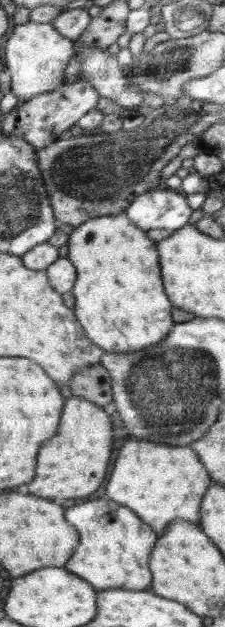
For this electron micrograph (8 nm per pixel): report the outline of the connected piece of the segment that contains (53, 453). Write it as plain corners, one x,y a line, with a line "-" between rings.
72,395
67,399
60,423
60,434
54,440
48,440
40,450
40,464
36,480
28,486
30,494
42,498
84,498
94,494
102,488
110,460
114,452
114,424
103,406
96,406
95,402
87,398

